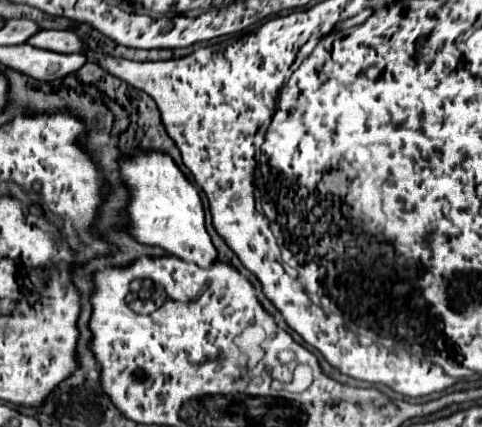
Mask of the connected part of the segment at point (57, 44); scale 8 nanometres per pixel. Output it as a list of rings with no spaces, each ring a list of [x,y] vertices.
[[[40,30],[28,38],[28,44],[58,54],[80,54],[86,48],[72,30]]]

